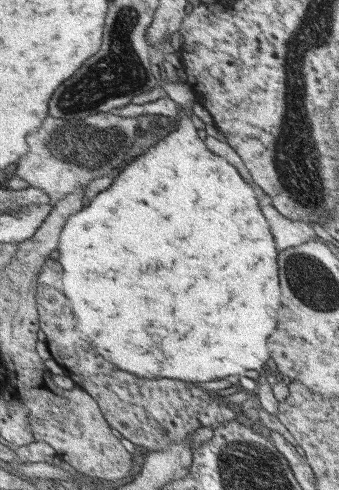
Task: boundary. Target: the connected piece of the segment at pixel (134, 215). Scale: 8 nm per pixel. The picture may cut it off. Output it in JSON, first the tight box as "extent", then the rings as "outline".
{"extent":[59,110,283,383],"outline":[[[185,110],[181,112],[181,121],[175,130],[155,143],[146,153],[124,165],[114,176],[119,178],[113,182],[111,190],[101,192],[91,206],[87,206],[81,214],[71,216],[61,234],[59,250],[61,264],[65,266],[65,292],[73,302],[79,328],[89,336],[89,340],[107,360],[123,370],[147,378],[163,376],[190,383],[213,382],[227,376],[245,376],[247,370],[263,370],[263,366],[271,358],[267,336],[271,336],[279,324],[273,320],[279,320],[279,310],[283,308],[283,292],[279,280],[279,250],[275,248],[277,242],[251,184],[243,178],[234,164],[224,156],[215,154],[199,138],[199,130]]]}

